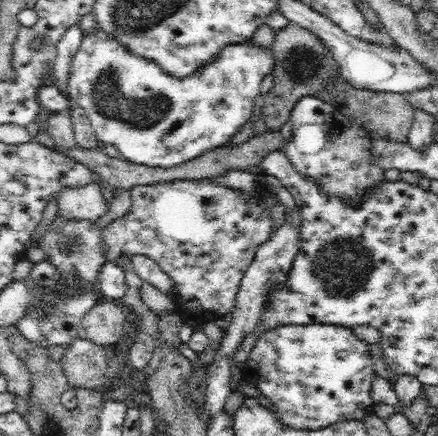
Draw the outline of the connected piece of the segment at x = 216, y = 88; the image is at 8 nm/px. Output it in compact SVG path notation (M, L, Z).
M100 27L94 28L92 32L84 35L78 52L74 55L69 77L67 80L67 92L71 100L75 100L88 114L91 125L97 134L97 139L105 144L111 144L118 149L119 157L132 161L136 164L145 164L149 167L162 167L172 168L177 164L192 160L194 157L200 156L203 152L210 149L226 145L227 142L236 134L244 124L250 122L252 118L253 102L259 94L259 88L262 80L268 74L272 74L274 70L274 59L272 58L271 51L260 47L258 43L254 44L252 41L244 41L236 44L229 44L222 48L215 56L215 59L210 64L205 64L198 68L193 75L182 77L174 77L170 73L164 72L158 63L142 58L130 51L126 51L126 47L110 33L106 33Z

